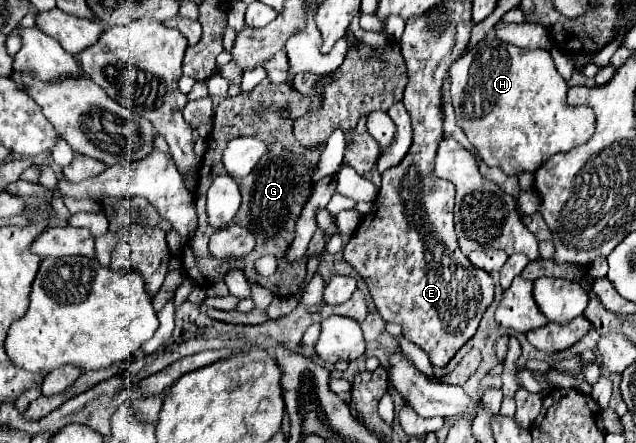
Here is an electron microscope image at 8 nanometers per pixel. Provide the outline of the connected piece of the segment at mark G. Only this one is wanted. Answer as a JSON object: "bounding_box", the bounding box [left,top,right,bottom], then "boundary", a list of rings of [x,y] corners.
{"bounding_box":[181,79,323,297],"boundary":[[[263,79],[253,91],[241,93],[241,95],[237,95],[237,97],[227,97],[227,99],[223,99],[223,101],[219,103],[215,115],[213,115],[213,131],[211,131],[211,135],[209,135],[209,139],[207,139],[209,145],[207,145],[207,151],[205,151],[205,155],[203,155],[203,159],[201,159],[201,167],[199,167],[199,177],[201,177],[203,183],[207,183],[209,177],[213,177],[213,175],[223,175],[223,173],[225,173],[225,167],[223,167],[223,161],[221,161],[223,149],[227,147],[227,143],[229,143],[231,139],[235,139],[235,137],[239,137],[239,135],[251,135],[251,137],[257,137],[257,139],[261,139],[261,141],[267,141],[267,143],[273,145],[273,149],[271,149],[269,155],[263,157],[261,165],[259,165],[249,177],[239,179],[241,207],[239,207],[237,215],[233,217],[233,223],[247,227],[247,229],[257,237],[255,249],[253,249],[249,255],[241,257],[241,259],[219,261],[219,259],[215,259],[215,257],[209,253],[209,249],[203,247],[203,243],[201,243],[201,247],[197,247],[197,245],[199,245],[197,239],[187,241],[187,249],[189,249],[187,253],[191,253],[191,255],[183,255],[181,269],[183,269],[185,277],[191,279],[191,281],[193,281],[195,285],[199,285],[199,287],[207,287],[207,285],[219,283],[219,281],[225,279],[225,275],[227,275],[229,271],[239,269],[239,271],[243,271],[243,275],[247,277],[249,283],[257,283],[257,285],[269,289],[273,295],[287,297],[287,295],[297,295],[297,293],[299,293],[299,287],[301,287],[301,283],[303,283],[303,279],[305,279],[307,257],[303,257],[301,261],[297,261],[297,263],[293,263],[293,265],[289,265],[289,263],[285,263],[285,261],[279,261],[279,263],[277,263],[277,271],[275,271],[271,277],[261,277],[261,275],[257,275],[257,273],[253,271],[253,263],[255,263],[259,257],[263,257],[263,255],[267,255],[267,253],[271,253],[271,255],[275,255],[275,257],[285,255],[287,247],[291,245],[291,241],[293,241],[293,237],[295,237],[295,221],[297,221],[301,209],[305,207],[305,203],[307,203],[307,199],[309,199],[309,195],[311,195],[311,173],[313,173],[313,169],[315,169],[315,165],[317,165],[317,159],[319,159],[319,155],[321,155],[321,151],[323,151],[323,147],[319,147],[319,151],[303,151],[303,147],[299,147],[299,141],[297,141],[295,135],[293,135],[293,119],[291,119],[291,121],[283,121],[283,119],[277,115],[279,103],[287,103],[287,105],[291,103],[293,111],[303,111],[303,101],[299,99],[299,93],[297,93],[293,87],[289,87],[289,83],[273,85],[269,79]]]}

